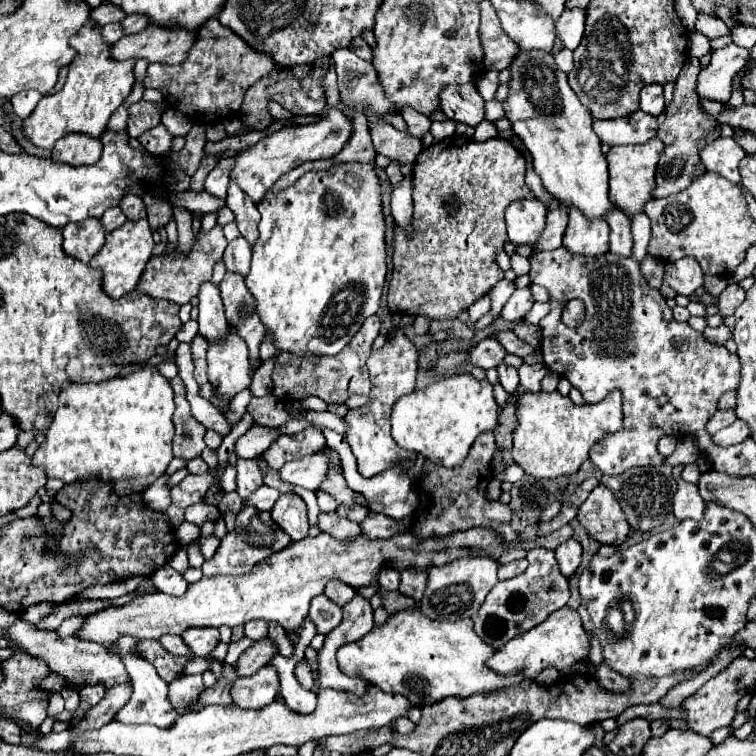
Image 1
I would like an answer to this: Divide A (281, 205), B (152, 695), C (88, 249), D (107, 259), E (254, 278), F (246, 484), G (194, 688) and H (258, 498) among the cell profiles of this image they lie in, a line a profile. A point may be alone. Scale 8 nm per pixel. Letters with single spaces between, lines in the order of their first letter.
A E
B
C
D
F
G
H

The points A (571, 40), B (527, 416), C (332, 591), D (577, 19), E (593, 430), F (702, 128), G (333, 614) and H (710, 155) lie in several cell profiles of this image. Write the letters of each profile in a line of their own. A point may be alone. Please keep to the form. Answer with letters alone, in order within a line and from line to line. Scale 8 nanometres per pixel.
A D
B E
C
F
G
H

